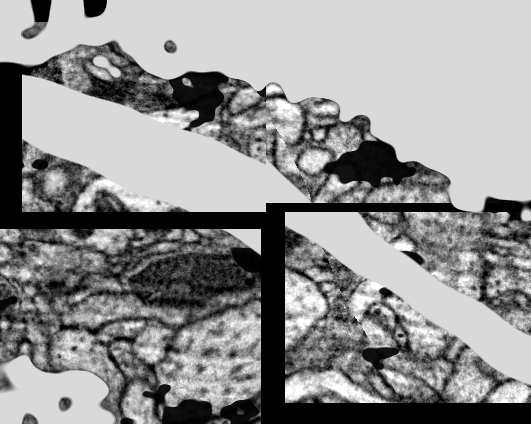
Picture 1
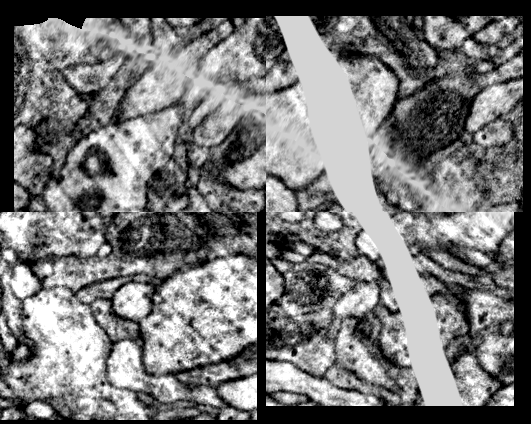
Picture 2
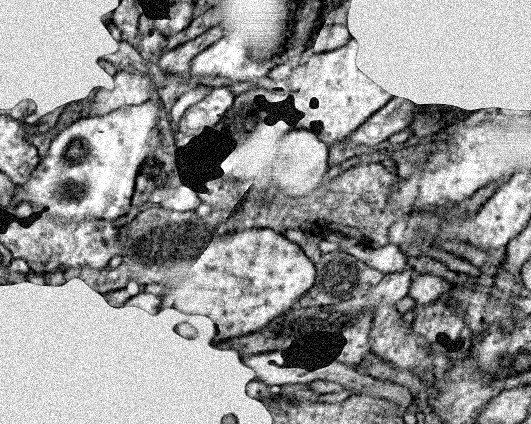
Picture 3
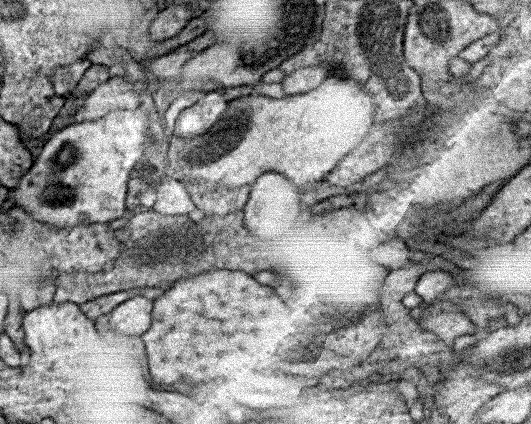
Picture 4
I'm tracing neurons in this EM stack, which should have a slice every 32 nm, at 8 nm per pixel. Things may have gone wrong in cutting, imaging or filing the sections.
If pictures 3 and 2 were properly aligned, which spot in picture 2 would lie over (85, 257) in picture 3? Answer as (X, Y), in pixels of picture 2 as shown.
(73, 248)

